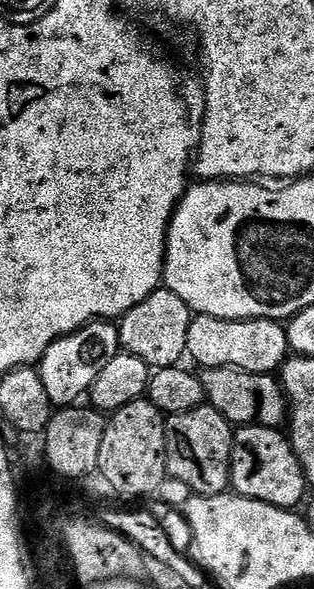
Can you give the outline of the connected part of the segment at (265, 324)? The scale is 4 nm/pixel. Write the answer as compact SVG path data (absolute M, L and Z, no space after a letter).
M194 316L191 331L187 331L187 353L198 361L201 369L242 369L248 373L276 374L290 356L287 328L280 321L255 317L251 321L221 321L218 317Z

